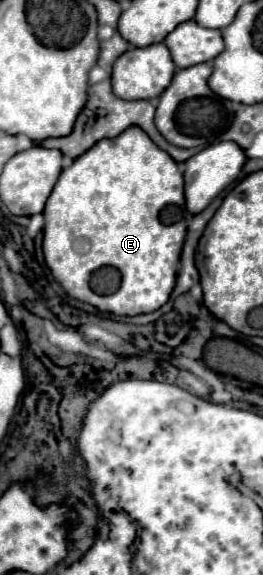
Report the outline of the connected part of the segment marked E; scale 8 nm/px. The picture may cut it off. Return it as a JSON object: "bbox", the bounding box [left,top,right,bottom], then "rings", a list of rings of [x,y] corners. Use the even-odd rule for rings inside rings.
{"bbox":[43,126,187,316],"rings":[[[131,126],[131,130],[125,130],[119,138],[97,142],[61,172],[43,210],[45,264],[61,288],[75,300],[119,316],[155,312],[169,300],[175,286],[179,254],[187,232],[183,214],[183,174],[179,172],[177,162],[169,154],[163,154],[163,150],[159,150],[143,130]],[[103,266],[117,268],[121,274],[119,290],[113,294],[97,294],[89,286],[92,274]]]}

